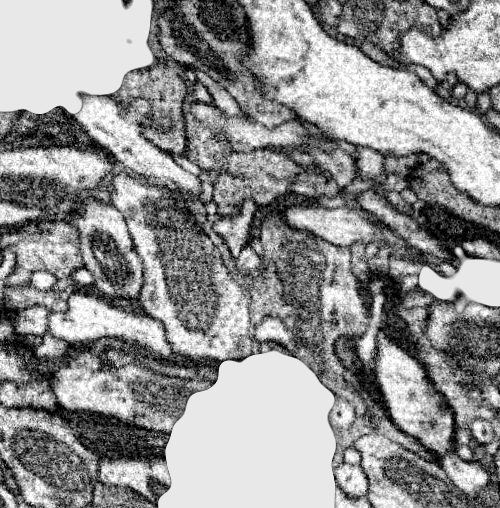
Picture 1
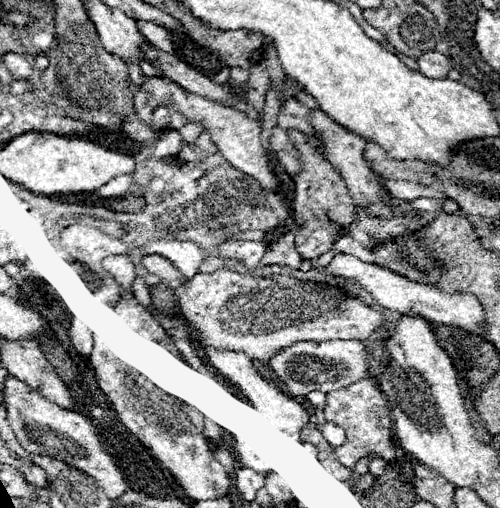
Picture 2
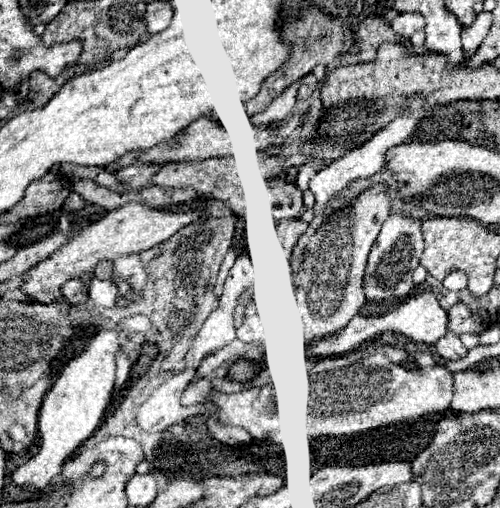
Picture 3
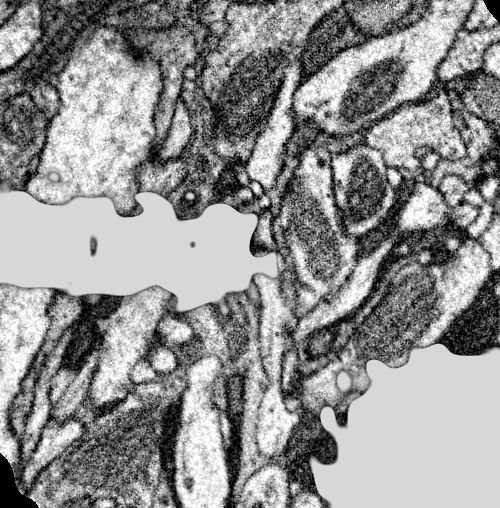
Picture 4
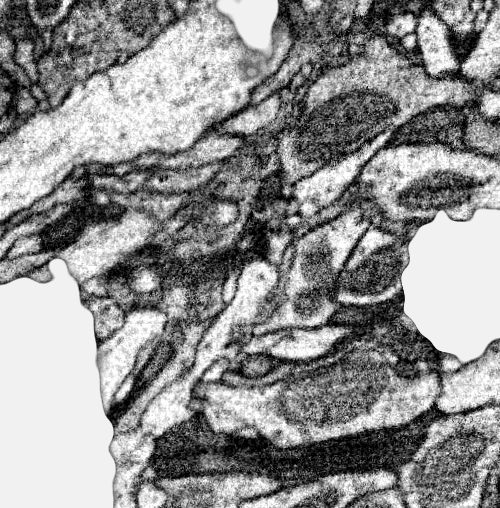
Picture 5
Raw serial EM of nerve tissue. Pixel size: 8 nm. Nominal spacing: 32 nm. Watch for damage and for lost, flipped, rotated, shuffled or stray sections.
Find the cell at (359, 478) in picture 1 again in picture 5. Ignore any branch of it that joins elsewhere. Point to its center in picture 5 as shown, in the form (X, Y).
(151, 498)

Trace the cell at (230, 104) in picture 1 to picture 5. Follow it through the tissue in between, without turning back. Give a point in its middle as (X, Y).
(257, 118)

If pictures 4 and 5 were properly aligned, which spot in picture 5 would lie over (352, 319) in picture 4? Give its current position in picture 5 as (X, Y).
(295, 366)

